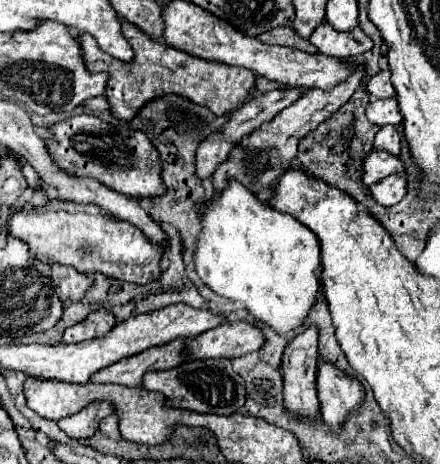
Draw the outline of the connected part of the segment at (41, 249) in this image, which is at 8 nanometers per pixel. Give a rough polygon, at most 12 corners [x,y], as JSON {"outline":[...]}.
{"outline":[[67,200],[27,204],[9,234],[45,264],[149,284],[163,248]]}

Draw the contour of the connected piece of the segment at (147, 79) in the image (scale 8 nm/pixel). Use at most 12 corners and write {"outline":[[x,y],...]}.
{"outline":[[121,18],[135,52],[107,56],[77,38],[87,72],[109,76],[115,118],[181,94],[217,116],[249,98],[245,68],[199,60]]}

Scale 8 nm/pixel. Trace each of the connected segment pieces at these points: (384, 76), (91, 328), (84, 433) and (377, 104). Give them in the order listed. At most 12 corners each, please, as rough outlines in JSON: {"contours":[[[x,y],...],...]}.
{"contours":[[[389,70],[367,82],[371,98],[395,98]],[[95,310],[67,328],[65,344],[101,338],[115,324],[107,310]],[[91,404],[59,420],[73,440],[91,438],[101,418],[113,414],[111,404]],[[397,100],[369,102],[367,118],[397,128],[403,116]]]}

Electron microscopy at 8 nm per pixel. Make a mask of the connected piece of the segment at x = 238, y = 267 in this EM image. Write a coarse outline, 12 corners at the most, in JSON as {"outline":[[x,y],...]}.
{"outline":[[231,180],[199,278],[277,334],[321,288],[319,240]]}

